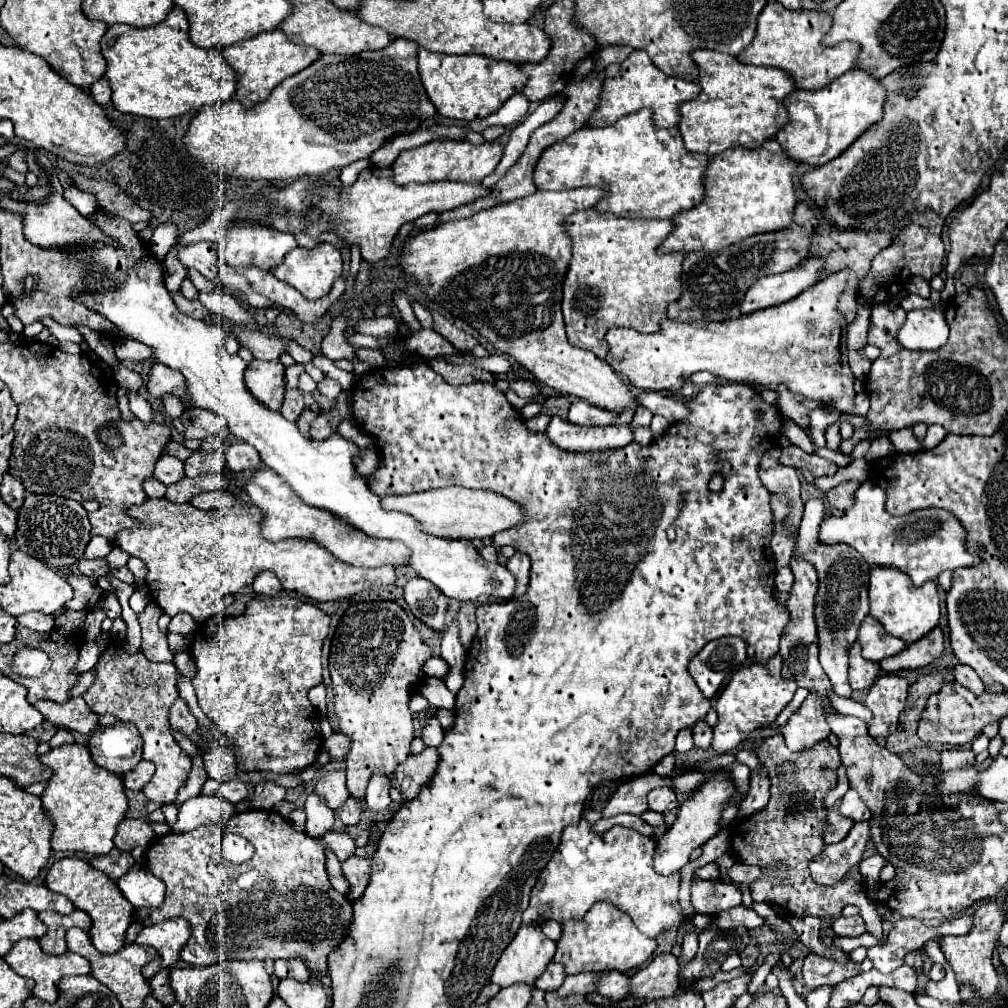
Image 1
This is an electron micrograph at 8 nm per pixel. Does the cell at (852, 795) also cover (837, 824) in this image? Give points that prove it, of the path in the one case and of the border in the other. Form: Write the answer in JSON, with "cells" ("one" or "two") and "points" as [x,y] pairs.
{"cells":"two","points":[[837,808],[840,811],[840,814],[842,814],[842,816],[853,818],[855,823]]}

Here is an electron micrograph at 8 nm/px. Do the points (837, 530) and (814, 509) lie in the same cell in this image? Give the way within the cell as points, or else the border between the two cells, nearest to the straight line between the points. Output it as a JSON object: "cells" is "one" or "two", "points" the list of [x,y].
{"cells":"two","points":[[828,517],[820,526],[820,540],[824,544],[846,543],[853,546],[871,567]]}

